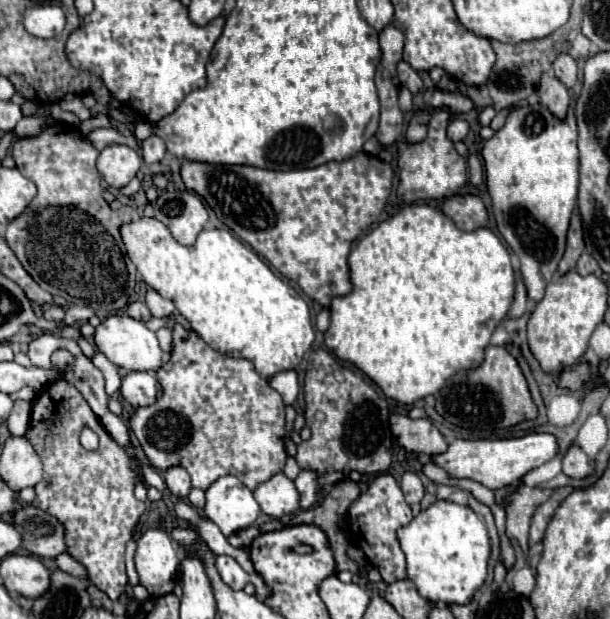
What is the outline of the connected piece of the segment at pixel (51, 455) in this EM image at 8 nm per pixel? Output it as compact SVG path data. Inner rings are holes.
M64 380L54 382L52 386L44 388L36 396L36 400L32 404L32 420L30 420L30 428L28 428L26 436L32 440L36 452L40 454L40 458L44 462L44 478L42 478L42 482L36 484L36 500L32 504L36 508L42 508L48 514L56 516L64 524L68 554L72 558L76 558L80 564L84 564L88 570L90 582L98 590L106 592L112 602L116 602L120 598L120 594L124 594L126 584L128 584L126 566L124 566L126 544L132 538L136 522L146 508L144 502L134 498L136 474L130 468L126 452L110 438L110 434L106 434L106 430L98 422L98 416L90 410L86 400L82 398L82 394L76 388L72 388L70 384L66 384ZM86 426L98 434L98 438L100 438L98 450L88 452L80 444L80 432Z

